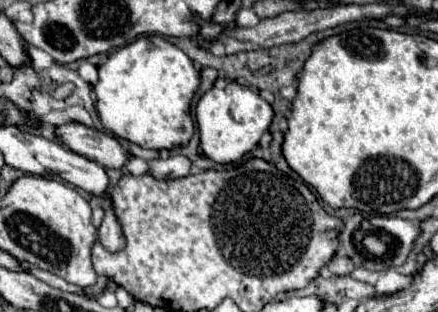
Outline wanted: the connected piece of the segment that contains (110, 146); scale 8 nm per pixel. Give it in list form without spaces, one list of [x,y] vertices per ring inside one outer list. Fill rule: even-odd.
[[[65,123],[57,127],[57,137],[75,153],[89,157],[107,169],[121,169],[131,159],[131,155],[119,145],[115,137],[81,123]]]

